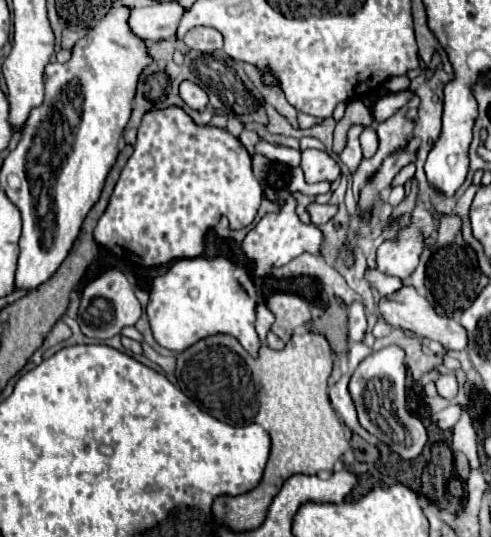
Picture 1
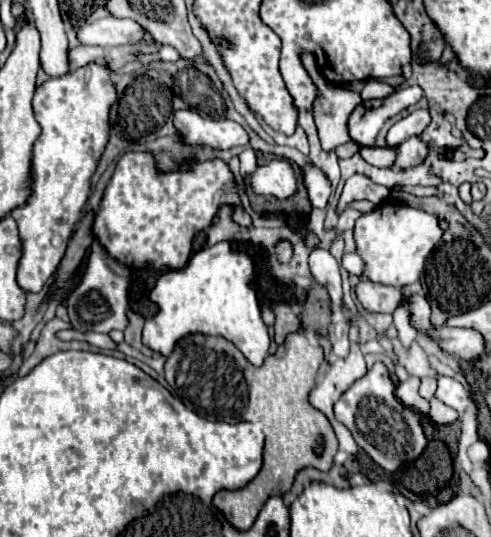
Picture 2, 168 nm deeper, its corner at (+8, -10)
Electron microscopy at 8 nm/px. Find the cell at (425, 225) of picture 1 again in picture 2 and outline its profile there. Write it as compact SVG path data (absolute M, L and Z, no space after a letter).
M382 202L374 212L364 214L356 220L354 240L356 252L364 258L364 276L376 284L386 286L410 286L420 278L428 254L442 238L442 228L438 218L422 210L400 206L398 202Z

